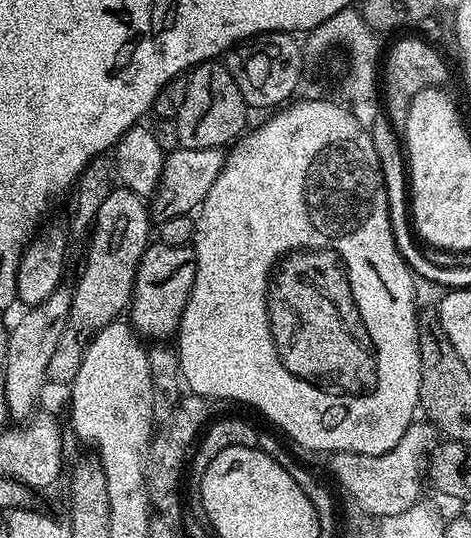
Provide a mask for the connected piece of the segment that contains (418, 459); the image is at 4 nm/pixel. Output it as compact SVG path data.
M414 421L401 440L382 455L334 451L329 463L337 483L358 503L364 514L384 517L403 513L422 502L421 486L427 483L433 450L439 446L439 432L428 421Z

